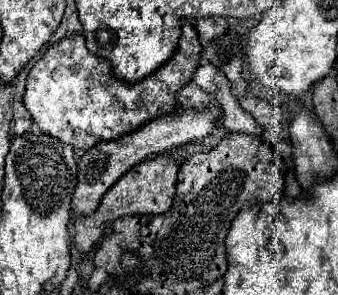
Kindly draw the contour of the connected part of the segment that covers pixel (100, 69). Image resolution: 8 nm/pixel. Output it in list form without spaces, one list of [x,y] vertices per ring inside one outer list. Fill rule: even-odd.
[[[182,21],[182,35],[174,55],[148,77],[136,83],[120,81],[108,59],[86,49],[84,35],[70,35],[46,49],[42,59],[30,69],[24,93],[24,107],[38,127],[76,149],[90,149],[100,141],[130,133],[142,123],[174,109],[176,91],[190,83],[198,67],[202,45],[190,21]]]

